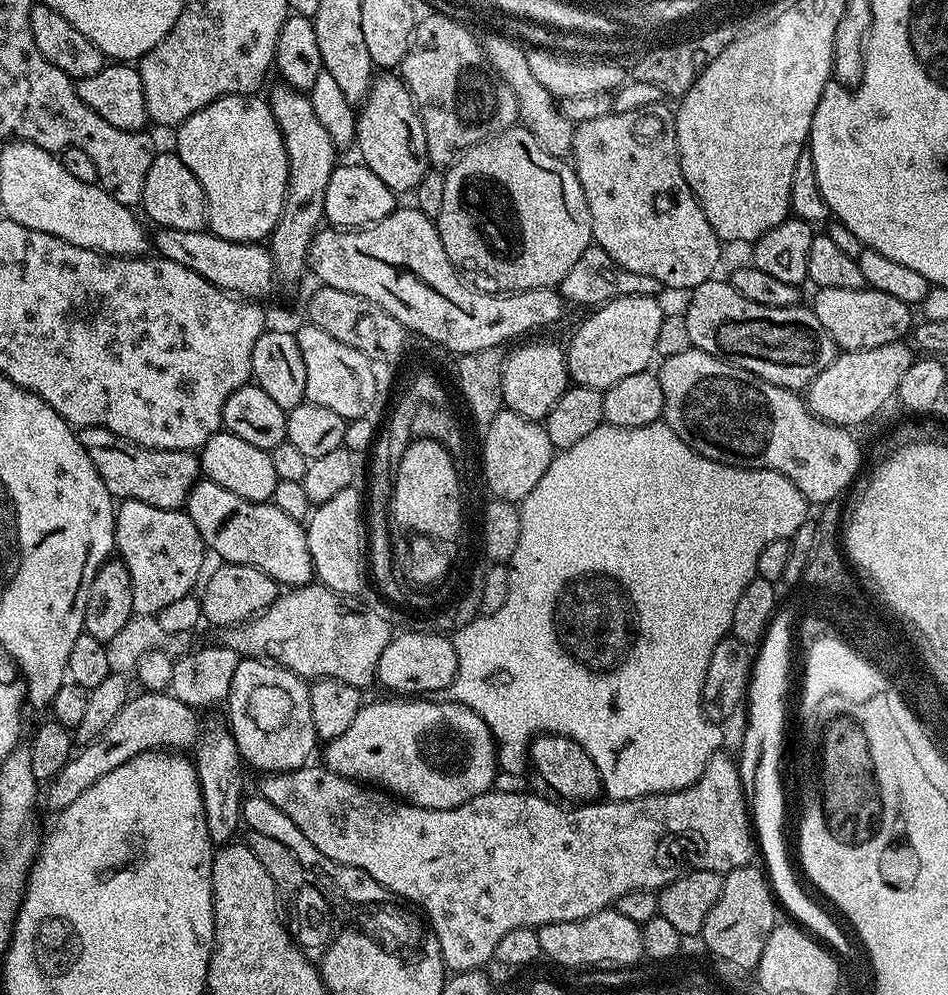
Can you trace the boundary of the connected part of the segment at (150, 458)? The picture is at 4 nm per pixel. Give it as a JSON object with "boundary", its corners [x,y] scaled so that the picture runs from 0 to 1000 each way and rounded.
{"boundary":[[[85,430],[82,437],[86,452],[95,456],[95,464],[99,464],[99,472],[103,472],[103,480],[108,480],[112,492],[116,492],[123,504],[145,503],[171,513],[190,513],[197,508],[200,492],[212,481],[207,454],[152,450],[111,430]]]}

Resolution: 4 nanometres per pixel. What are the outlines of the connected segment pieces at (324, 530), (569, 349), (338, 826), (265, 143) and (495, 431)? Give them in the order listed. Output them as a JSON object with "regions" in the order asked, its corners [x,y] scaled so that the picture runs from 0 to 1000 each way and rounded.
{"regions":[[[[372,488],[361,492],[348,505],[340,505],[330,510],[324,524],[325,548],[327,549],[327,561],[329,562],[329,574],[332,582],[343,587],[348,593],[352,593],[362,599],[379,600],[380,594],[390,583],[388,570],[388,532],[386,530],[386,503],[381,491]]],[[[657,297],[651,302],[645,302],[641,306],[632,307],[628,311],[626,318],[620,318],[612,326],[612,331],[603,338],[603,343],[597,346],[597,357],[599,360],[599,377],[604,387],[614,390],[631,390],[638,391],[648,388],[648,384],[656,384],[656,380],[665,380],[665,376],[673,376],[674,374],[685,373],[687,362],[692,358],[692,345],[694,344],[694,332],[698,329],[698,324],[703,317],[703,311],[696,307],[697,303],[690,297]]],[[[756,758],[750,760],[745,766],[745,774],[741,774],[741,778],[734,784],[733,788],[730,788],[726,792],[720,792],[717,796],[699,796],[698,798],[690,798],[689,800],[678,800],[672,804],[643,804],[638,803],[636,806],[621,806],[618,808],[613,808],[611,810],[596,810],[594,807],[576,806],[575,803],[565,802],[558,799],[556,795],[552,796],[525,796],[522,794],[516,794],[508,797],[506,800],[501,800],[499,804],[493,804],[487,810],[482,812],[440,812],[429,806],[423,806],[421,803],[415,802],[410,797],[404,794],[398,794],[391,790],[385,790],[374,784],[367,784],[363,780],[358,780],[352,778],[348,773],[334,770],[334,772],[329,772],[330,770],[322,770],[320,772],[311,772],[305,776],[285,776],[273,781],[274,792],[272,792],[273,799],[281,802],[281,806],[286,806],[288,810],[293,810],[293,814],[297,814],[297,818],[302,818],[302,822],[306,822],[306,826],[310,826],[310,830],[314,830],[314,834],[319,834],[319,838],[323,838],[323,842],[327,842],[327,846],[331,846],[331,850],[335,850],[335,854],[340,854],[340,858],[344,858],[344,862],[348,862],[352,866],[358,868],[364,868],[365,870],[373,870],[378,874],[382,874],[386,878],[390,878],[390,882],[395,882],[395,886],[399,886],[403,890],[407,890],[407,894],[411,894],[417,898],[419,903],[423,906],[431,905],[435,910],[438,911],[446,920],[449,922],[450,928],[454,930],[457,939],[462,943],[462,951],[466,955],[466,963],[468,964],[468,972],[474,978],[480,979],[483,977],[501,977],[503,975],[509,974],[511,968],[518,966],[522,959],[522,952],[525,951],[525,947],[533,943],[534,939],[538,938],[538,935],[546,935],[547,932],[555,932],[568,935],[573,931],[573,929],[583,929],[584,927],[605,927],[607,925],[613,925],[614,923],[622,923],[622,919],[631,919],[632,917],[645,914],[652,903],[656,903],[656,898],[665,898],[665,894],[673,894],[674,892],[682,892],[685,894],[695,894],[705,887],[706,884],[712,884],[715,876],[713,871],[716,868],[726,867],[731,873],[739,872],[741,874],[749,874],[750,876],[758,876],[761,878],[767,878],[775,874],[775,872],[784,872],[786,870],[792,869],[793,864],[793,852],[795,856],[795,835],[794,827],[791,823],[791,808],[787,803],[784,788],[781,785],[780,774],[777,772],[777,765],[771,760],[763,760],[763,758]]],[[[277,95],[235,96],[222,103],[213,111],[200,115],[193,125],[185,130],[187,157],[200,167],[205,179],[215,192],[217,225],[227,237],[252,245],[269,245],[284,240],[293,227],[297,207],[304,190],[304,156],[293,123]]],[[[528,412],[513,428],[511,454],[508,452],[508,477],[514,493],[522,502],[551,505],[572,484],[572,476],[580,468],[584,451],[580,436],[576,436],[573,425],[556,422],[546,416]]]]}

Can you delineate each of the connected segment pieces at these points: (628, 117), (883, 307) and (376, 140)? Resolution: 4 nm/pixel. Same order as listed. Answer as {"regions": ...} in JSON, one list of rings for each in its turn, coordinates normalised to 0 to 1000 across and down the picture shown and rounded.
{"regions":[[[[694,104],[660,113],[648,111],[641,117],[607,126],[603,135],[602,160],[605,162],[608,178],[612,180],[614,191],[618,195],[618,203],[624,220],[624,239],[628,248],[639,251],[639,255],[643,255],[643,259],[648,259],[648,263],[652,263],[652,267],[656,267],[660,271],[669,271],[669,275],[686,275],[686,279],[694,279],[694,283],[698,283],[701,290],[723,289],[723,291],[729,291],[756,276],[755,268],[759,265],[762,242],[749,227],[741,207],[734,202],[733,195],[728,191],[728,187],[719,175],[717,156],[713,153],[713,119],[708,108],[706,110],[700,108],[699,104]]],[[[884,287],[861,289],[858,292],[854,313],[867,324],[871,336],[882,345],[883,351],[900,354],[918,352],[926,348],[943,346],[955,341],[963,329],[963,311],[956,304],[947,304],[940,295],[930,295],[915,287],[901,291],[888,291]]],[[[405,74],[405,76],[393,83],[392,88],[388,91],[388,97],[384,99],[382,108],[379,110],[376,118],[376,143],[374,148],[380,149],[379,160],[390,171],[395,171],[395,175],[399,175],[399,179],[403,179],[403,183],[407,183],[407,187],[419,195],[425,193],[434,194],[445,183],[445,179],[454,171],[454,162],[451,160],[451,148],[449,147],[449,131],[445,127],[445,119],[441,115],[439,105],[431,94],[430,88],[426,81],[418,74]]]]}

